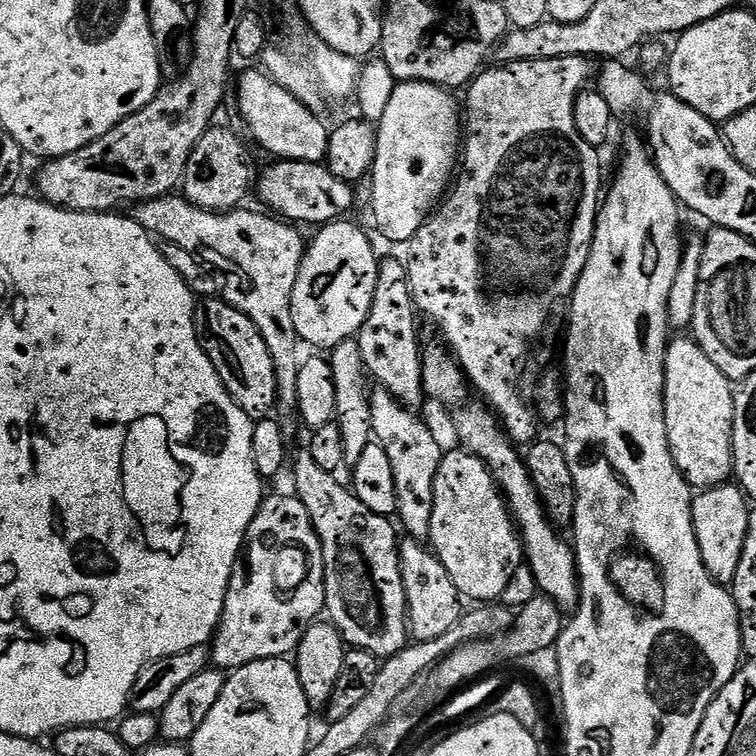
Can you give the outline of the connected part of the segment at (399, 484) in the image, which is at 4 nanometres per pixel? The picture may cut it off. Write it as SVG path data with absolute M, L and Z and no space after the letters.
M376 386L373 387L373 392L371 389L370 399L368 400L368 413L370 414L370 418L372 419L372 434L375 440L375 443L380 444L382 446L382 450L386 450L386 458L390 458L390 466L394 469L394 486L398 490L398 506L396 507L398 513L399 523L402 525L404 523L404 528L408 531L407 535L411 537L411 539L418 540L421 542L428 540L428 531L430 530L430 514L434 510L434 478L438 474L438 466L440 465L440 458L442 455L442 447L440 448L440 444L436 441L436 436L431 432L430 429L427 428L426 425L423 424L422 421L416 417L417 413L413 411L413 409L404 407L400 401L394 399L385 388Z

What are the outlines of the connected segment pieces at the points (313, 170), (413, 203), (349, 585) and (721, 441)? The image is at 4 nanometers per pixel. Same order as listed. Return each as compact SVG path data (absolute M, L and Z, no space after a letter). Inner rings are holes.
M276 160L258 176L258 192L265 209L271 210L277 217L297 225L316 224L323 226L349 215L356 196L353 185L334 178L324 164L294 162L293 160ZM273 208L273 209L272 209ZM297 220L297 221L296 221Z
M426 82L397 83L386 112L382 114L376 128L376 157L372 163L372 216L376 219L376 228L388 240L400 246L407 245L410 238L424 221L432 215L442 197L449 191L448 179L454 176L458 168L458 153L462 148L462 112L451 91Z
M304 450L297 456L295 453L294 464L295 460L294 494L306 506L306 514L310 514L310 522L322 542L327 619L335 624L345 645L366 650L377 658L397 655L410 644L397 525L387 516L366 510L355 492L345 485L344 489L333 473L314 462L311 451Z
M673 339L664 359L664 417L670 454L693 489L719 488L733 475L733 381L702 351L695 339Z

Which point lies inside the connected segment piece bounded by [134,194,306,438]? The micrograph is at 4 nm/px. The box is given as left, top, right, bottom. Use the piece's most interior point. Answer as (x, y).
(258, 257)

